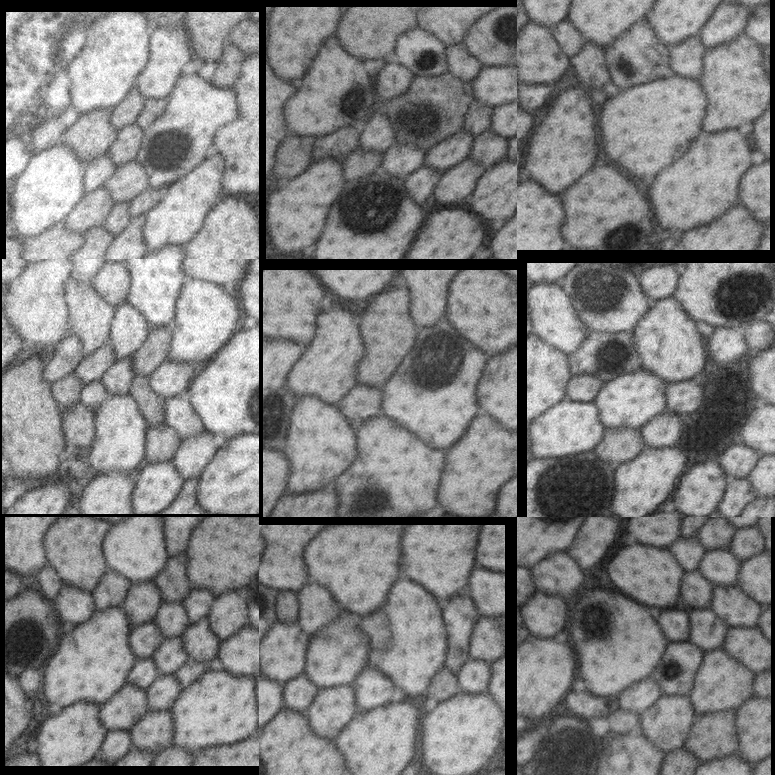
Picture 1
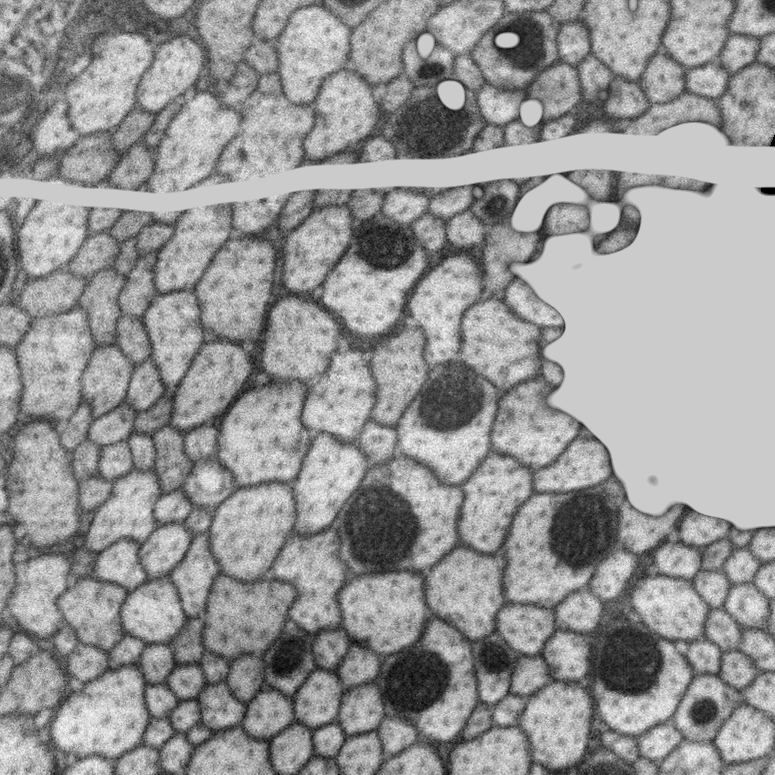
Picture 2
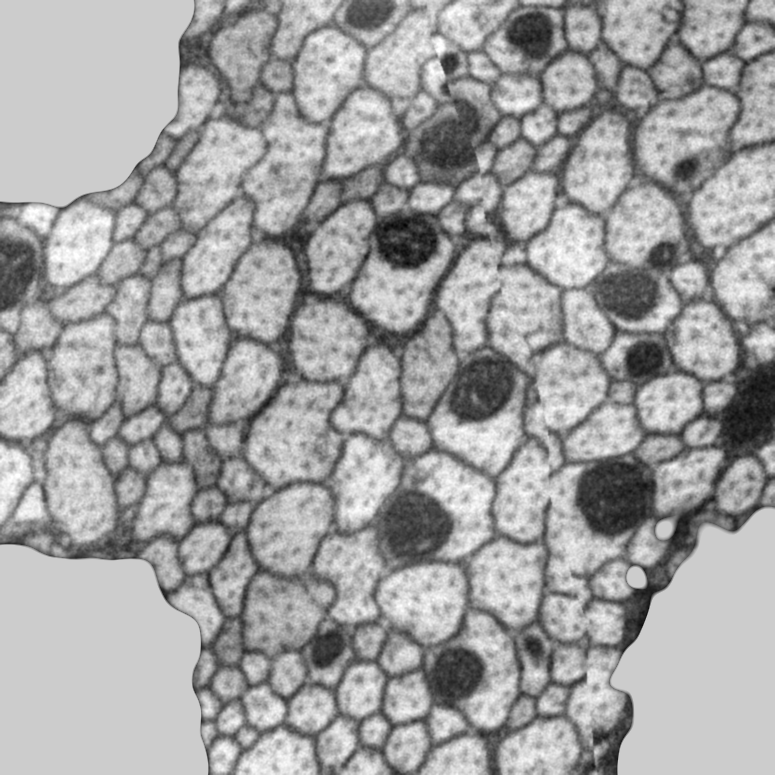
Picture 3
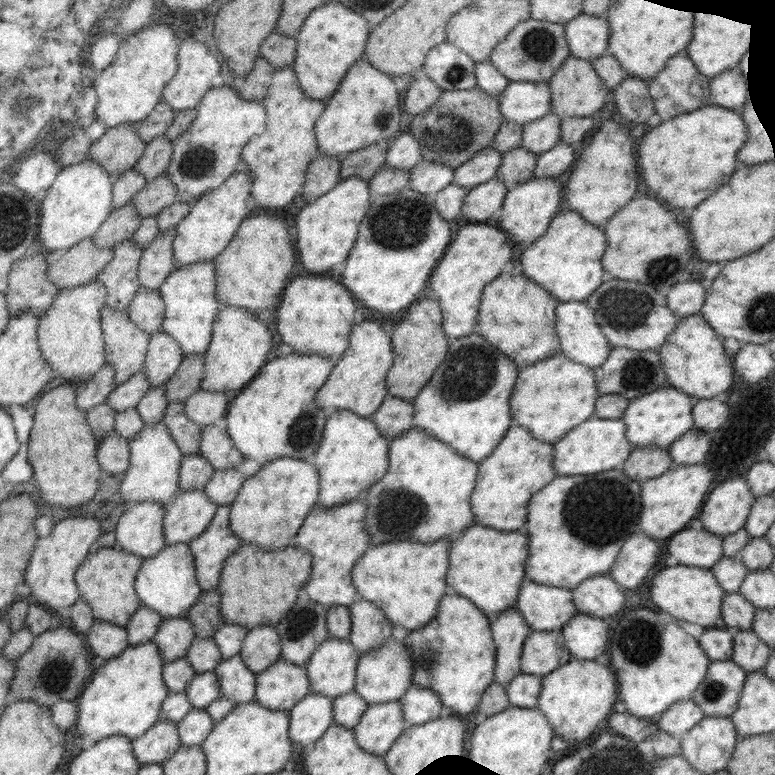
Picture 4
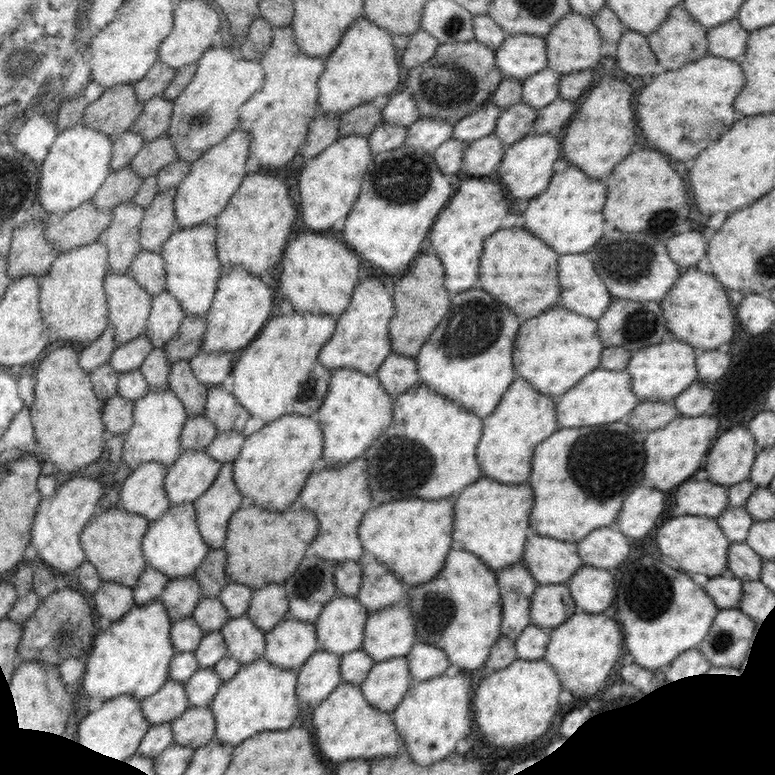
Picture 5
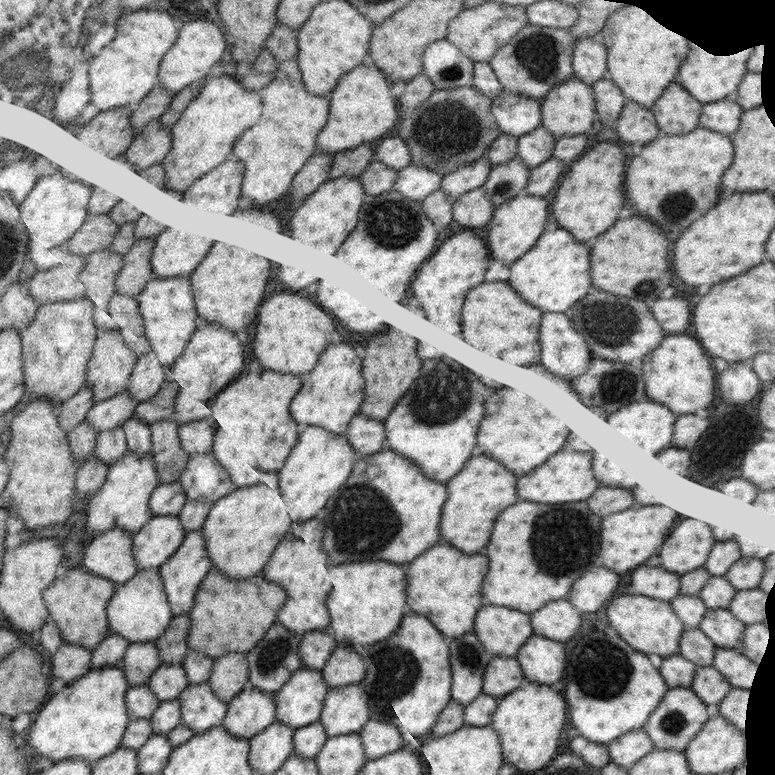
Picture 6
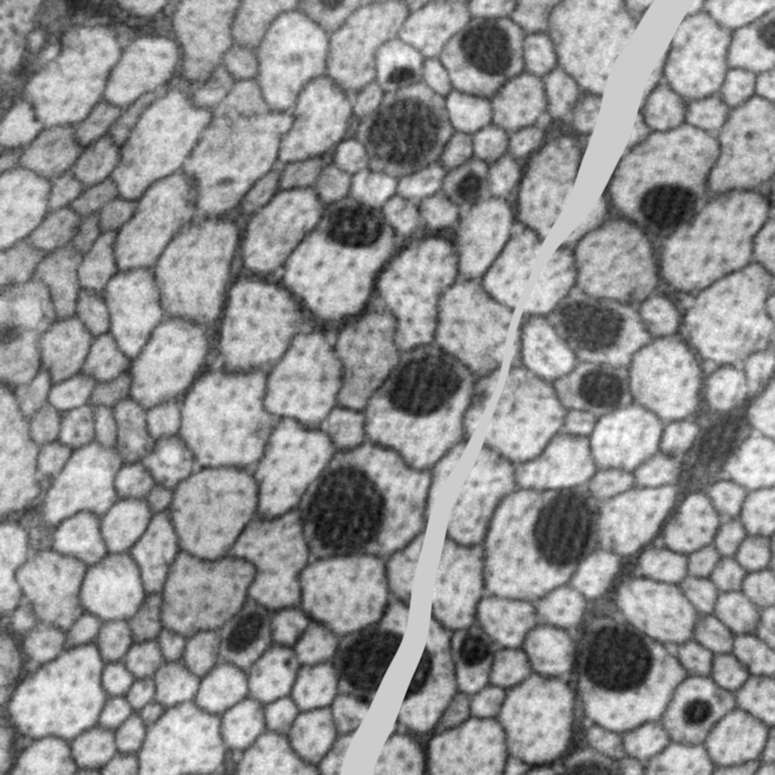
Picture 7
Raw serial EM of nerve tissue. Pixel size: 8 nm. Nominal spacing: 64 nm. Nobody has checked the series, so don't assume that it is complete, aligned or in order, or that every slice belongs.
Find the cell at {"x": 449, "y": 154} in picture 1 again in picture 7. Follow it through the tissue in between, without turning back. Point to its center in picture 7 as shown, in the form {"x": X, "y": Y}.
{"x": 428, "y": 179}

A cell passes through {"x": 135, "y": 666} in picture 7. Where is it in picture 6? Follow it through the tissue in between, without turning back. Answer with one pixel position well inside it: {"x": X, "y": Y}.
{"x": 167, "y": 682}

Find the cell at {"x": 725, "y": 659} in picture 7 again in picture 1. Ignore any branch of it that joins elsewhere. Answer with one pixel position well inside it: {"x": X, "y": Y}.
{"x": 707, "y": 632}

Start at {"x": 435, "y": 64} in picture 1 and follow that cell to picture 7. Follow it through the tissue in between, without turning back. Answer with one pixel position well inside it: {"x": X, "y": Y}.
{"x": 396, "y": 65}

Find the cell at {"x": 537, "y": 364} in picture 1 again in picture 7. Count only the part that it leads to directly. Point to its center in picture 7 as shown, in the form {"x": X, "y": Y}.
{"x": 516, "y": 415}

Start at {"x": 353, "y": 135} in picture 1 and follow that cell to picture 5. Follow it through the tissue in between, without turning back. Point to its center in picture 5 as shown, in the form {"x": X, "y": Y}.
{"x": 360, "y": 121}

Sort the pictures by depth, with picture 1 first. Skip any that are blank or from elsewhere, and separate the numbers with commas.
1, 4, 5, 3, 6, 2, 7

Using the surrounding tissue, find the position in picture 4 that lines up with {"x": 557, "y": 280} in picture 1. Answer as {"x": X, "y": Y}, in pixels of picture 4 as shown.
{"x": 588, "y": 295}

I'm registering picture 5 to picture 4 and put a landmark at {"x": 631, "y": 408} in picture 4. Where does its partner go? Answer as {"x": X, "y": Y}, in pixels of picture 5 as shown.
{"x": 639, "y": 357}

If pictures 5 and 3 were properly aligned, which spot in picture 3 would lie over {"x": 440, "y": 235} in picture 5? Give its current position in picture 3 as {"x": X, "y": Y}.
{"x": 451, "y": 293}

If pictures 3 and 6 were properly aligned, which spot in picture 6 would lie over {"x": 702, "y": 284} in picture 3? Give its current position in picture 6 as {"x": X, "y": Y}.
{"x": 688, "y": 317}

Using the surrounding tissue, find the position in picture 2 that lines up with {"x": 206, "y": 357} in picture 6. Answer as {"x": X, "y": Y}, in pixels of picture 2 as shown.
{"x": 218, "y": 367}

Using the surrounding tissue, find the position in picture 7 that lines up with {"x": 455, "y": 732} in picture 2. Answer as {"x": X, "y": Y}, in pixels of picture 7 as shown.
{"x": 439, "y": 719}

